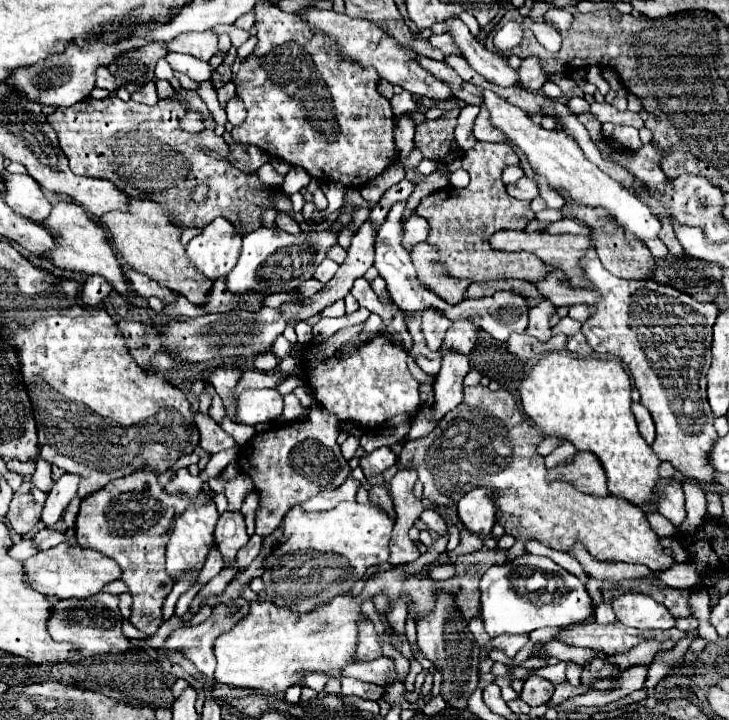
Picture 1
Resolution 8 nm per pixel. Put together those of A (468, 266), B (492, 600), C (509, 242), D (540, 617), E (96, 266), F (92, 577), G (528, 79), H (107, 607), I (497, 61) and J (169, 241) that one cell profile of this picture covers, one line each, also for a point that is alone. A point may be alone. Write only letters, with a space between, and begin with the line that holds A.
A
B D
C
E
F
G
H
I
J

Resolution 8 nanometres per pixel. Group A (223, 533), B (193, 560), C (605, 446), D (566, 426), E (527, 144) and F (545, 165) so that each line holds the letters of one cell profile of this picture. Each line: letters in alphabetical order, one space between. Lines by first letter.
A
B
C D
E F

